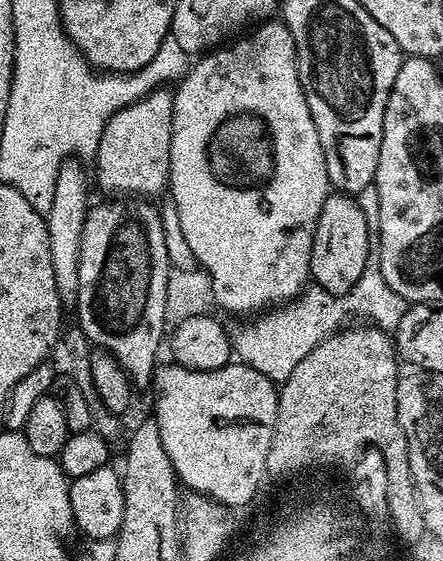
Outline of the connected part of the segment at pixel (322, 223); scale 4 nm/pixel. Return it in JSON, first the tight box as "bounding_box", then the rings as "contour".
{"bounding_box":[310,190,373,296],"contour":[[[338,190],[327,195],[313,234],[310,279],[334,296],[344,296],[360,287],[359,279],[367,272],[367,259],[373,256],[373,232],[367,229],[367,216],[355,200],[354,195]]]}

